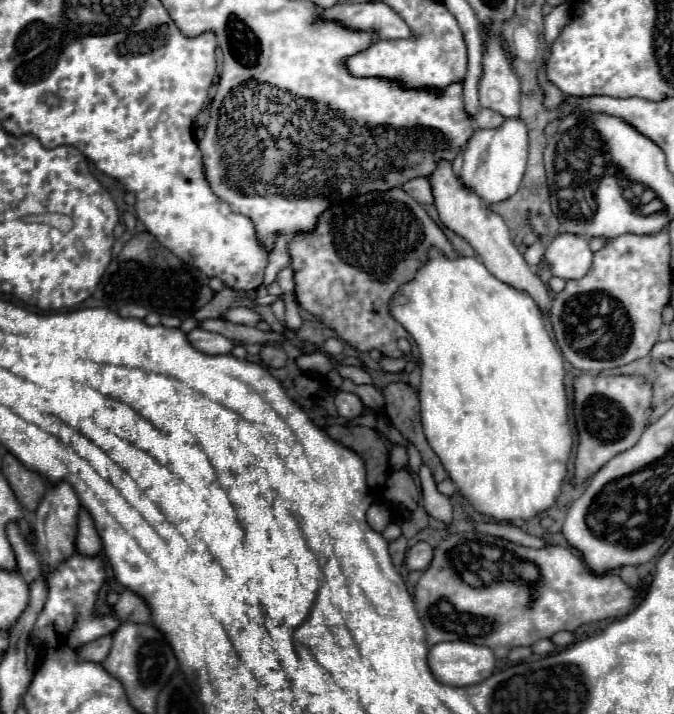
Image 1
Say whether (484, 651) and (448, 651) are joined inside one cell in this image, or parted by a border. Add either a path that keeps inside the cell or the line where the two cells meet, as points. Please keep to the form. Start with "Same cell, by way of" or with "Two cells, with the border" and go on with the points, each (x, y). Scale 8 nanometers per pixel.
Same cell, by way of (466, 651)

